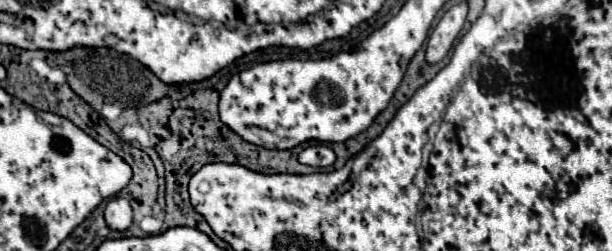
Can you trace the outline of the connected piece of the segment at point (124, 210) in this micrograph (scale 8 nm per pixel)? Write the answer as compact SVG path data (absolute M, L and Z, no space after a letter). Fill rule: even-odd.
M112 197L112 201L106 205L106 223L110 229L116 229L116 231L124 231L130 227L132 223L132 209L130 209L130 203L122 197Z

